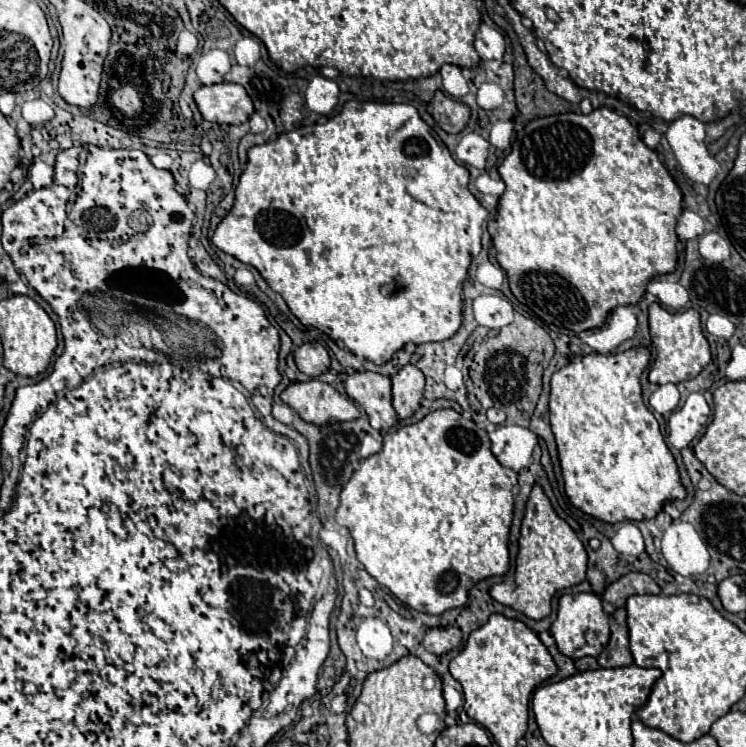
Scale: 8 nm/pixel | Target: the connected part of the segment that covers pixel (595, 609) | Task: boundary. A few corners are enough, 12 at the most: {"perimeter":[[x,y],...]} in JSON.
{"perimeter":[[595,593],[563,595],[551,625],[559,651],[597,657],[609,619]]}

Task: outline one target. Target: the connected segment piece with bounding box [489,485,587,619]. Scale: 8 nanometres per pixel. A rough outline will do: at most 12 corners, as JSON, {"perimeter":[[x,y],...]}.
{"perimeter":[[533,487],[513,583],[493,601],[545,619],[555,591],[585,579],[575,531]]}

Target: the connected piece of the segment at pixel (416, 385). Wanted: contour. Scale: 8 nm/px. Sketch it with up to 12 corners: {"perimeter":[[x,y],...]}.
{"perimeter":[[407,363],[391,377],[393,407],[411,417],[423,399],[423,373]]}

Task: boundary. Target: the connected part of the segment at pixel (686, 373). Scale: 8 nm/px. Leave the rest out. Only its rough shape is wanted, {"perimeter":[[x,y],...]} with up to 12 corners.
{"perimeter":[[649,305],[649,381],[695,379],[711,361],[699,313]]}

